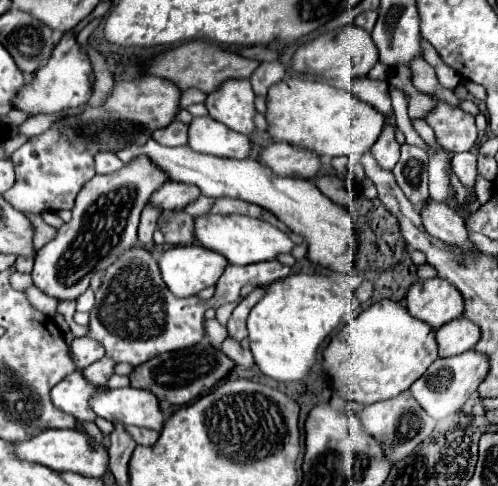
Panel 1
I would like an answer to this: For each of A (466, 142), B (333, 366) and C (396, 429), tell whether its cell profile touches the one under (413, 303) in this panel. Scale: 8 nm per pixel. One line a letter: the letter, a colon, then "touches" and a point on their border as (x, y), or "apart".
A: apart
B: touches (416, 317)
C: apart

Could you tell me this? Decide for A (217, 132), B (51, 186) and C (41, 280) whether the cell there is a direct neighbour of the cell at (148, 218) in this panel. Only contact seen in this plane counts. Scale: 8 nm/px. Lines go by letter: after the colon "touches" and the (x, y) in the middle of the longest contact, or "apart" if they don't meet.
A: apart
B: apart
C: touches (138, 224)

